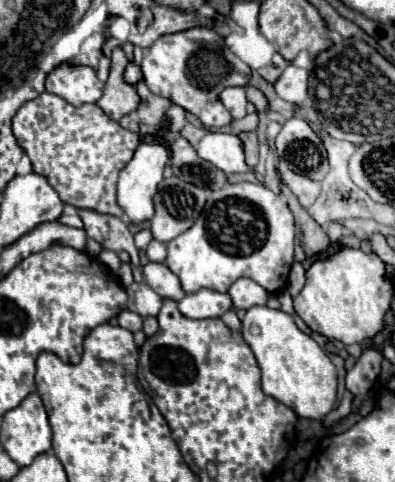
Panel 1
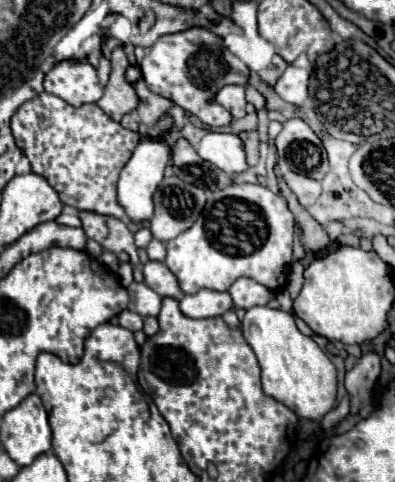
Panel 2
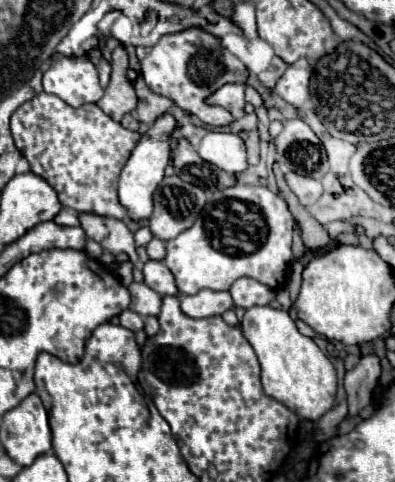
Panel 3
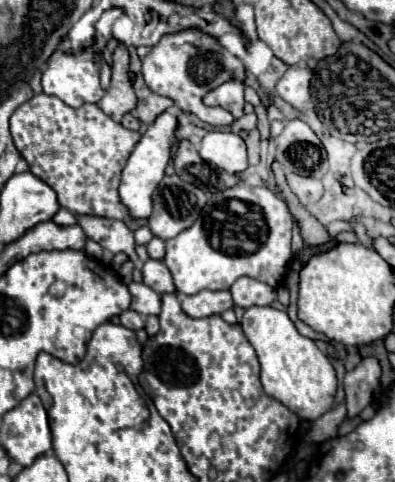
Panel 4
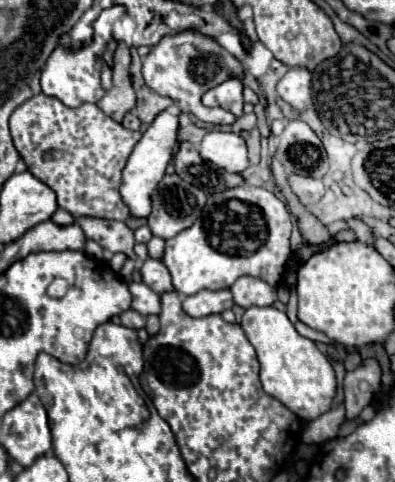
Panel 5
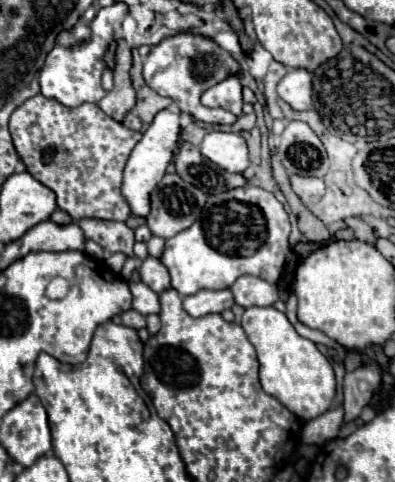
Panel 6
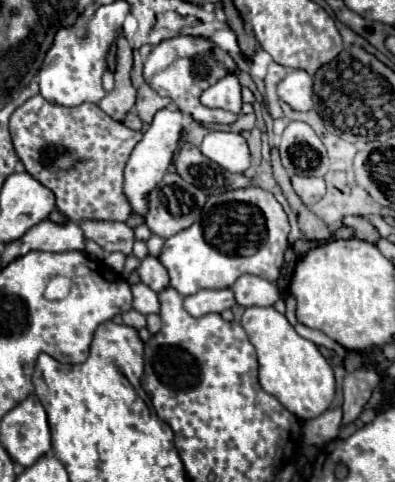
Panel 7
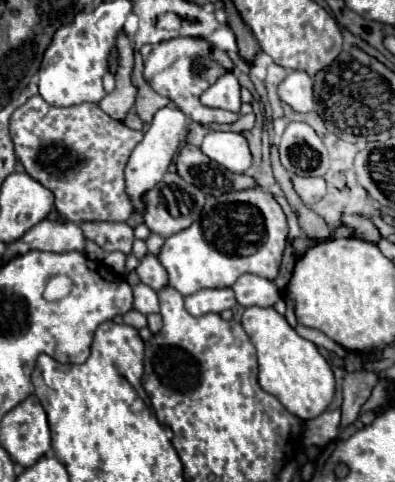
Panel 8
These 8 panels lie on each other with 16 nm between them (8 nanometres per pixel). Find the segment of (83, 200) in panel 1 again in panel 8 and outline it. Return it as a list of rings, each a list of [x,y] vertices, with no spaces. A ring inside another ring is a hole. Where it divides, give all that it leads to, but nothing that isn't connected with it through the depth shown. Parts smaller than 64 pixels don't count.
[[[32,96],[10,118],[14,150],[24,170],[56,196],[56,210],[70,222],[126,222],[132,204],[124,196],[124,168],[142,132],[112,120],[98,104],[60,108]]]

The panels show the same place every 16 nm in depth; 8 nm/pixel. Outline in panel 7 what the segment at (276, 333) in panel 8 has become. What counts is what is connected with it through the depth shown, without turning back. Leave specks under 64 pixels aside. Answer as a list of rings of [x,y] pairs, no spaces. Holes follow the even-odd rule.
[[[272,306],[246,308],[242,316],[242,328],[256,348],[260,362],[260,384],[264,392],[278,398],[292,414],[302,420],[316,418],[328,410],[336,392],[336,380],[332,366],[320,354],[314,342],[298,336],[286,316]]]

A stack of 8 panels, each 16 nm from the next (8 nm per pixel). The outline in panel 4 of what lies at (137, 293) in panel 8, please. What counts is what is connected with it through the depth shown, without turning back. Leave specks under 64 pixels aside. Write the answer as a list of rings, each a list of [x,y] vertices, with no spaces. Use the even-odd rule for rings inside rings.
[[[132,282],[128,286],[130,294],[132,294],[132,304],[130,308],[134,312],[140,312],[142,316],[150,316],[150,314],[160,314],[160,300],[162,296],[156,294],[152,288],[148,288],[144,282]]]

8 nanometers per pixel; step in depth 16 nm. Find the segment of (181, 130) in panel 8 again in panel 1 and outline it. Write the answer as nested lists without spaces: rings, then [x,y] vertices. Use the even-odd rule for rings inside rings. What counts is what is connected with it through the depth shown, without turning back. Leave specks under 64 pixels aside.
[[[142,142],[136,152],[134,152],[134,158],[126,164],[126,168],[120,172],[120,178],[118,178],[118,206],[124,210],[128,222],[132,224],[142,224],[146,220],[150,220],[154,216],[154,204],[152,204],[152,198],[156,194],[156,188],[162,180],[162,172],[164,172],[164,166],[170,158],[170,152],[164,144],[146,144]]]

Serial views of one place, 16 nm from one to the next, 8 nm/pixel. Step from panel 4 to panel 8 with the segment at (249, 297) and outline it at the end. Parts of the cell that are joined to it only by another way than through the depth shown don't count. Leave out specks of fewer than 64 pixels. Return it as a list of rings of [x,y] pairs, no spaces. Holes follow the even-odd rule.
[[[244,274],[240,276],[234,286],[232,286],[234,294],[236,294],[236,302],[242,304],[244,308],[248,306],[274,306],[280,300],[280,290],[276,288],[274,282],[264,280],[260,276],[254,274]]]

